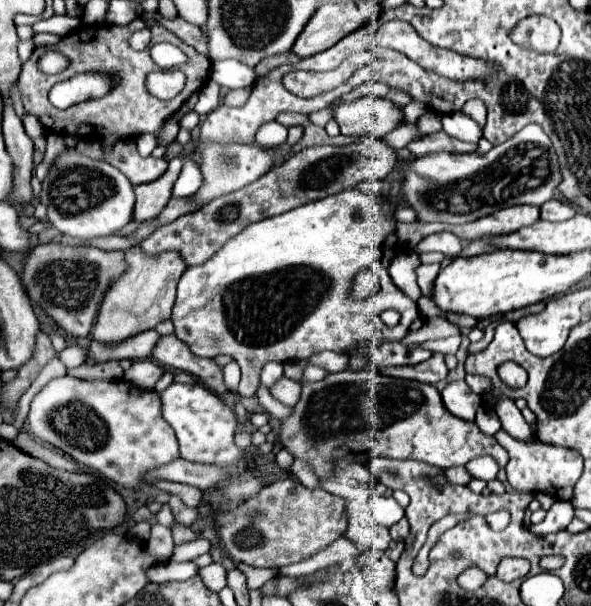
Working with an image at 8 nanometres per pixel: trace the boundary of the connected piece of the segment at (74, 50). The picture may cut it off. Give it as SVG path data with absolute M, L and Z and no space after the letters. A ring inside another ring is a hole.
M135 19L131 21L129 25L83 25L81 29L65 35L57 45L49 45L49 47L37 47L33 51L33 55L23 63L23 69L21 69L21 75L19 75L19 91L21 91L21 103L25 107L25 111L29 115L35 115L41 125L47 129L47 131L55 131L59 133L59 127L63 131L63 135L77 135L77 137L85 137L85 139L103 139L107 135L117 135L119 139L133 139L137 135L143 135L143 133L151 133L151 135L159 135L161 129L163 129L163 123L195 93L199 91L207 77L209 77L209 69L211 69L211 61L205 59L203 55L199 55L195 49L191 49L189 45L185 45L179 37L175 37L171 31L167 31L163 25L153 25L149 27L151 29L151 45L155 43L161 43L161 41L167 41L167 43L173 43L177 45L183 53L187 53L189 57L189 63L185 65L179 65L174 69L180 69L187 75L187 85L183 89L183 93L179 93L175 99L171 101L161 101L157 97L153 97L151 93L147 93L145 89L145 77L147 73L153 73L153 71L166 71L157 67L153 59L149 57L149 49L143 49L143 51L133 51L129 47L129 37L133 31L139 31L147 27L147 23L143 19ZM43 49L53 49L53 51L61 51L65 57L71 59L71 65L59 73L59 75L43 75L39 69L37 69L37 61L39 57L43 55ZM87 71L105 71L105 73L111 73L111 71L117 71L119 73L119 85L115 85L111 89L109 95L105 95L103 99L91 99L91 101L85 101L85 103L79 103L79 105L71 105L69 109L61 111L61 109L55 109L49 99L47 99L47 93L49 89L59 83L59 81L67 81L71 79L73 75L77 73L87 73Z

